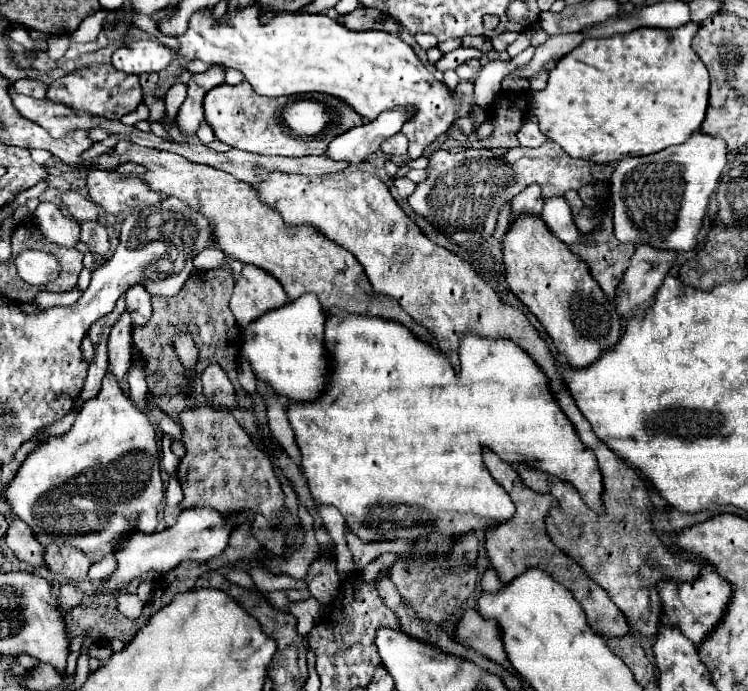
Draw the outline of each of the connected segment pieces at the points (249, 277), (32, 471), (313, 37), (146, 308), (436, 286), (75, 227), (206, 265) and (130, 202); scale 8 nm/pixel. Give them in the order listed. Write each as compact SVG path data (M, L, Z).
M245 265L235 283L229 307L237 319L237 325L245 327L263 313L283 307L285 303L287 295L275 277L255 265Z
M107 371L105 379L103 379L103 387L99 391L97 397L93 397L91 401L85 401L83 407L81 407L81 413L77 415L77 421L73 423L73 427L65 433L65 435L59 435L59 437L47 437L35 451L31 451L27 455L27 459L23 461L23 465L19 467L19 471L15 473L15 479L3 489L1 493L1 499L3 503L11 509L11 513L19 519L23 519L35 533L37 541L41 545L51 545L51 543L69 543L69 545L75 545L79 549L85 551L85 555L91 559L91 563L97 563L109 555L113 555L113 549L111 545L115 543L115 537L123 537L123 529L127 529L127 525L131 525L131 521L135 521L135 531L137 533L153 533L157 529L157 513L159 513L159 503L163 501L165 493L163 493L163 481L159 479L159 451L157 451L157 441L155 441L155 431L153 431L153 425L149 423L147 415L133 407L133 403L127 399L127 395L119 389L117 381L115 381L115 375L111 371Z
M253 3L253 5L249 5L249 7L241 9L241 11L225 13L225 15L221 17L221 21L213 21L213 19L211 19L211 11L199 11L199 13L195 13L195 15L189 19L189 29L179 37L179 55L187 57L187 59L201 59L201 61L205 61L205 63L209 63L209 65L215 65L215 63L217 63L217 65L223 65L223 67L239 69L239 71L245 75L245 81L249 81L251 87L255 89L255 93L259 93L259 95L267 95L267 97L281 97L281 95L287 95L287 97L289 97L289 95L325 93L325 95L337 97L339 101L343 101L343 103L347 103L349 107L353 107L353 109L355 109L363 119L367 119L367 121L373 121L373 119L379 117L379 113L383 113L383 111L389 111L389 109L395 109L395 107L409 107L409 109L411 109L411 117L409 117L409 121L405 121L403 129L401 129L401 131L405 133L405 137L409 139L409 151L407 151L409 159L421 157L423 149L425 149L427 145L431 145L431 143L435 141L437 135L445 133L447 127L451 127L451 123L457 119L457 113L459 113L459 109L461 109L461 105L463 105L463 99L461 99L459 95L455 95L455 91L451 91L443 81L437 81L437 79L433 77L433 73L419 61L419 57L413 53L413 49L411 49L405 41L399 39L399 35L385 33L385 31L361 31L361 33L349 31L349 29L345 29L339 21L335 21L335 19L331 19L331 17L327 17L327 15L311 15L311 13L275 13L275 17L269 19L269 21L265 21L265 23L261 23L259 17L261 17L261 7L259 7L257 3Z
M133 285L131 289L127 289L127 311L131 311L135 327L149 321L152 314L151 295L141 285Z
M269 173L267 179L255 187L265 203L281 211L287 225L313 225L327 239L351 251L363 265L375 293L393 297L415 323L423 325L439 349L447 351L453 367L459 367L457 351L467 331L481 337L515 341L537 361L553 387L555 381L559 383L553 357L523 311L503 303L493 287L485 283L467 261L431 243L403 213L379 177L371 173L333 173L323 177Z
M41 203L35 209L35 221L47 241L57 243L59 247L73 247L79 239L79 223L61 215L55 203Z
M211 247L211 249L204 249L197 253L197 257L193 259L193 265L197 271L211 270L223 266L229 257L217 249L217 247Z
M123 163L115 171L91 171L87 175L87 191L89 191L89 197L105 213L113 213L113 215L133 213L133 211L139 211L139 209L147 209L147 207L159 203L165 197L161 193L155 193L147 185L147 181L141 181L141 175L143 173L145 173L145 169L141 165L135 165L135 163Z

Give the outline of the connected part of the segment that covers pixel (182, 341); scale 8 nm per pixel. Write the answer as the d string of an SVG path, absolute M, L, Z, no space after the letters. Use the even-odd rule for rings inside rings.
M187 333L175 335L175 337L173 337L173 345L175 345L175 351L177 351L179 359L183 361L185 369L187 369L187 371L193 371L193 369L195 369L195 363L197 363L197 349L195 349L195 345L193 345L191 335L187 335Z

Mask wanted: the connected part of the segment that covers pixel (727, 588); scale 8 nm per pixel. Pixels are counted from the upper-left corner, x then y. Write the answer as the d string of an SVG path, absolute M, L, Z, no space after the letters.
M715 571L701 573L695 581L685 581L685 583L665 579L665 581L659 581L657 589L663 601L663 619L665 619L663 623L677 625L683 631L683 635L689 637L695 645L699 645L703 637L719 623L731 599L731 585L725 579L721 579Z

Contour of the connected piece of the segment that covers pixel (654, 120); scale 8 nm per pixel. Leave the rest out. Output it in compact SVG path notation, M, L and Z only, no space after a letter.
M689 21L673 31L643 27L625 35L585 39L557 61L543 91L529 93L531 113L537 115L541 133L559 143L567 155L595 163L611 163L627 155L651 155L685 143L705 119L709 91L707 69L691 49L697 29L699 25Z

